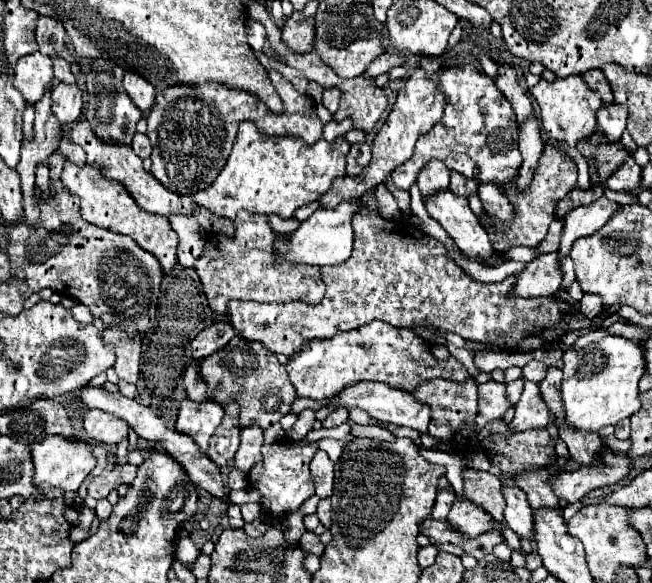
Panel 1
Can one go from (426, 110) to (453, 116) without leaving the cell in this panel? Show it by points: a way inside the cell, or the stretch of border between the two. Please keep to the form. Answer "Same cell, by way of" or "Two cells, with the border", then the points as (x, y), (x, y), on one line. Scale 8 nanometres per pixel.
Two cells, with the border (407, 161), (413, 156), (418, 138), (429, 132), (432, 126), (439, 122), (444, 115), (447, 98), (443, 95), (442, 90), (440, 90), (439, 74)

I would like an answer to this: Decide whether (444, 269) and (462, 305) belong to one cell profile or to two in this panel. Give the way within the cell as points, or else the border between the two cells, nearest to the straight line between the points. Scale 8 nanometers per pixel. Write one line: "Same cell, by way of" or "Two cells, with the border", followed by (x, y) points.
Same cell, by way of (446, 290)

